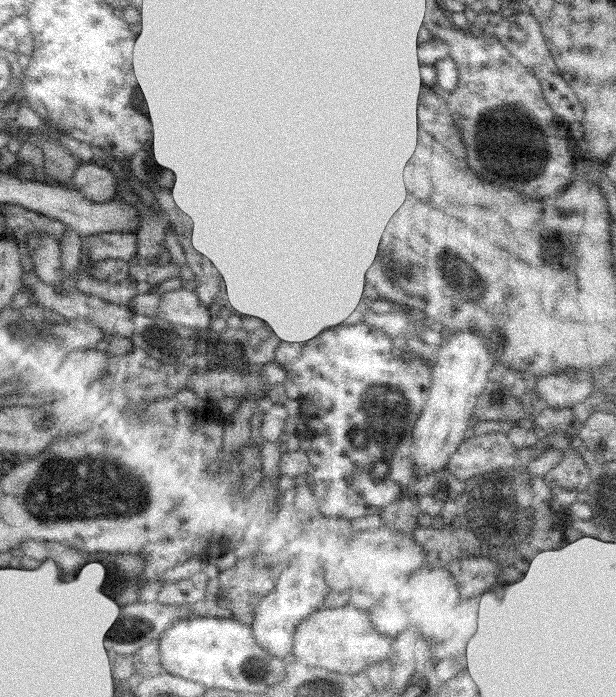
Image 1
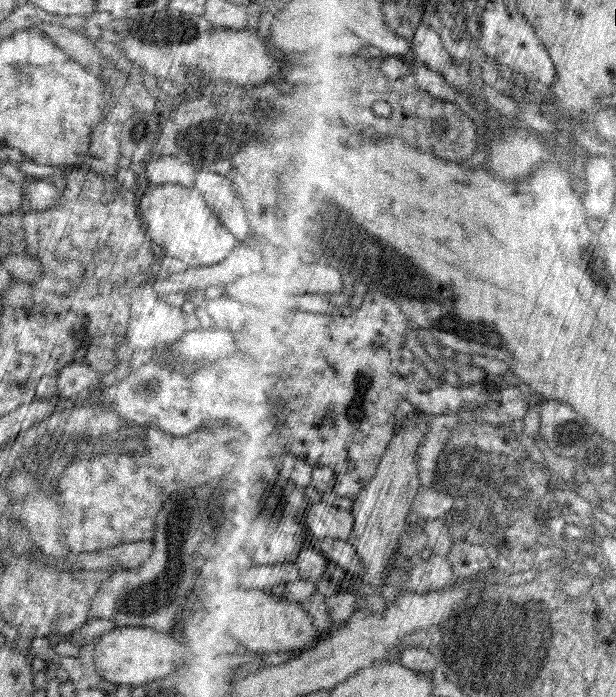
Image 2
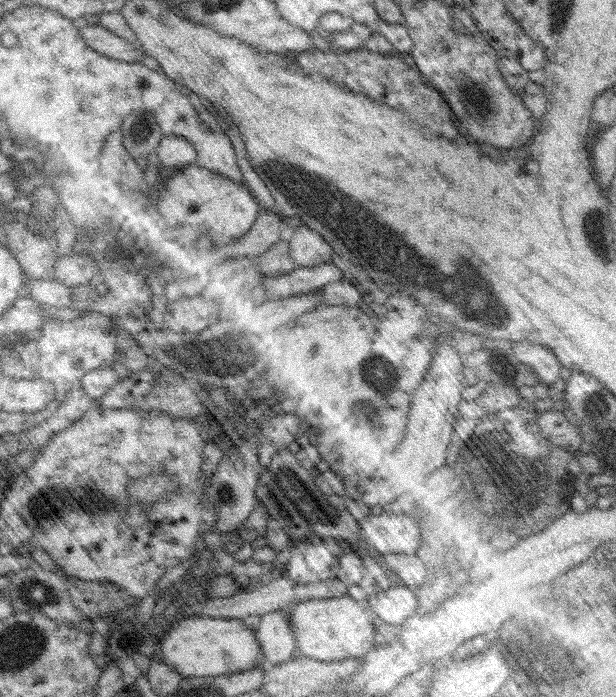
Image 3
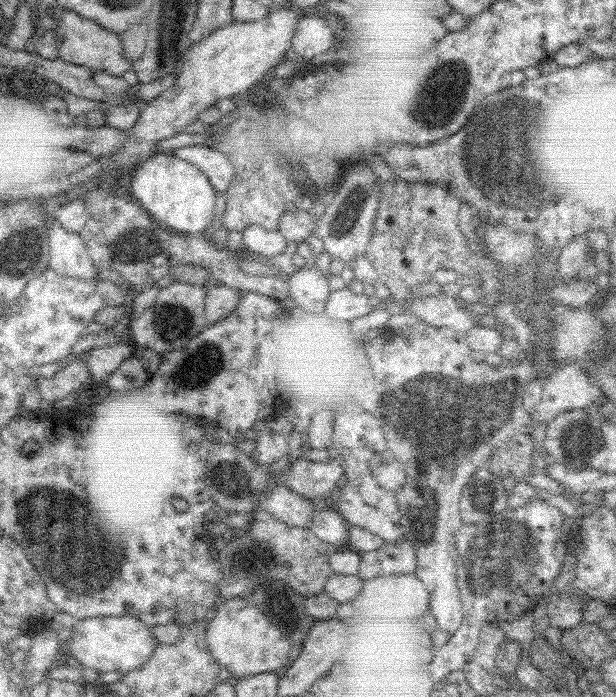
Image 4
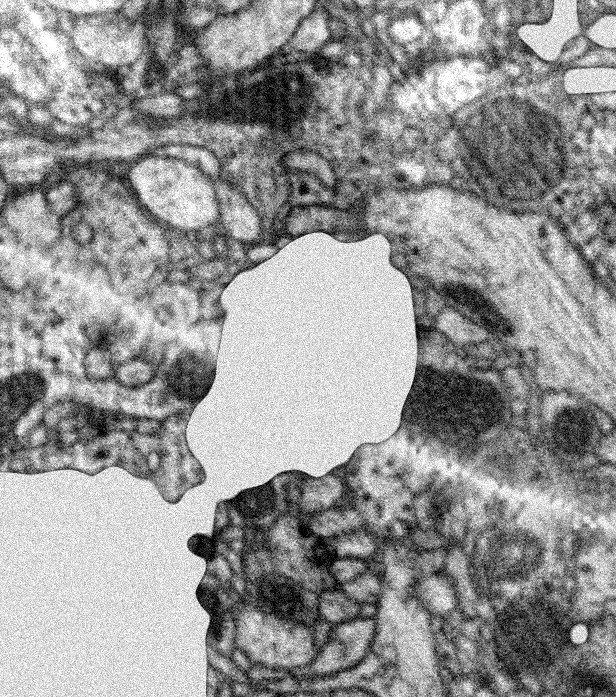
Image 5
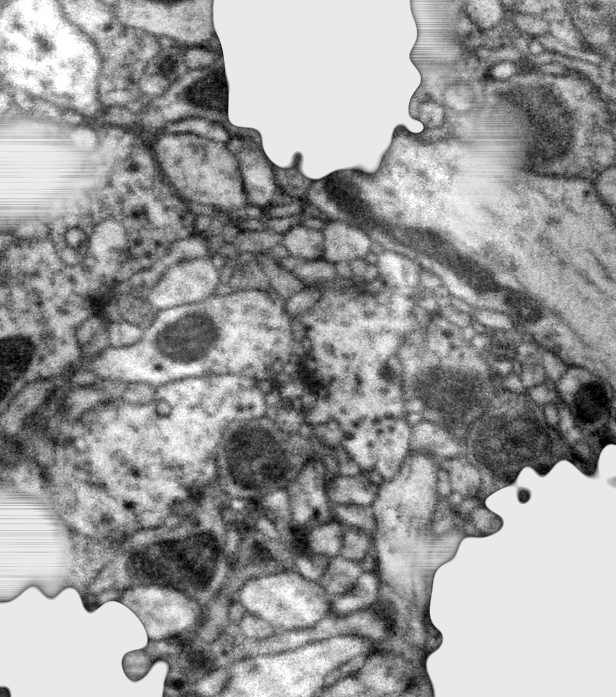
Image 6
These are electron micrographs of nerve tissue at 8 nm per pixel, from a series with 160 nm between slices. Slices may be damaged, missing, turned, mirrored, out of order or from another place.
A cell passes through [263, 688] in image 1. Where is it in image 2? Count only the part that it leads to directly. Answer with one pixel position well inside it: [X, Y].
[131, 655]

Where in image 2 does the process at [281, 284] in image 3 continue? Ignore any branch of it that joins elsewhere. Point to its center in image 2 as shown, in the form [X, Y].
[320, 277]

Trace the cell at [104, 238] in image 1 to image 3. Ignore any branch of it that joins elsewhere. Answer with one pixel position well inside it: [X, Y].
[72, 270]

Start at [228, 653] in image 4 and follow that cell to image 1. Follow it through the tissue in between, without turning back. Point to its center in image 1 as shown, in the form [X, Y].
[344, 641]

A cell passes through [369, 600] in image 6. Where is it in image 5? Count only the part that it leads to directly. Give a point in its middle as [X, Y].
[349, 641]

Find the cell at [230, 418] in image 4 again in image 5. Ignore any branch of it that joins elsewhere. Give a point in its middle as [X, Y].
[26, 352]

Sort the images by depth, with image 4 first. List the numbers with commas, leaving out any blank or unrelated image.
4, 5, 6, 2, 3, 1

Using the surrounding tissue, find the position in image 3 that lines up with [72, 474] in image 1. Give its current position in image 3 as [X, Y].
[72, 484]

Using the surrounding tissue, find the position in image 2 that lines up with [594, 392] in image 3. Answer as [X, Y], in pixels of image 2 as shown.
[576, 413]

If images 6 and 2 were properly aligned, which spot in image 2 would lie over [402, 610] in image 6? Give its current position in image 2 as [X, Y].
[363, 641]

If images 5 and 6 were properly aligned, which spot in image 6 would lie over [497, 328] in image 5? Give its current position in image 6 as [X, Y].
[511, 305]

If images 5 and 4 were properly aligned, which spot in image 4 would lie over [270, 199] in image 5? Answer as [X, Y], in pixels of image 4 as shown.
[280, 203]

